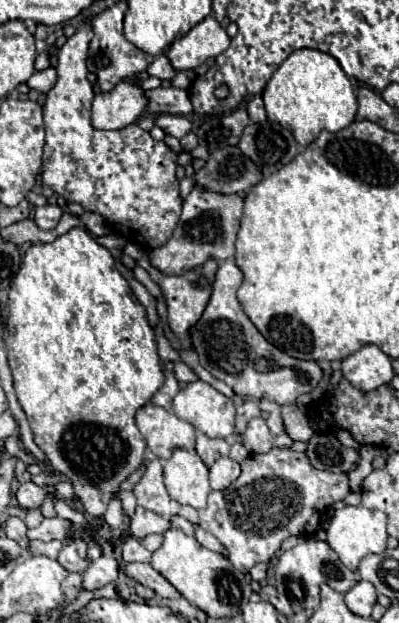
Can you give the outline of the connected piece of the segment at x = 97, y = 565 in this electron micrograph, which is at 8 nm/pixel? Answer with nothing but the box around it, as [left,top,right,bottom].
[84,556,118,590]

